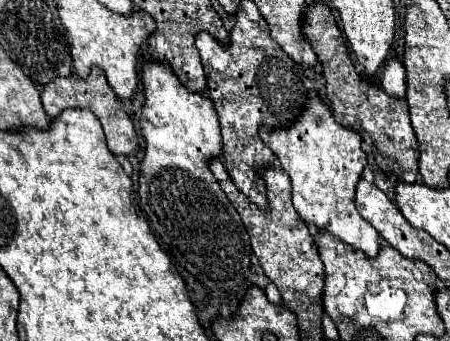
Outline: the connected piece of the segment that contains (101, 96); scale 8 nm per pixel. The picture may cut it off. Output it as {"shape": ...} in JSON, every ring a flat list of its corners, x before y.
{"shape":[[94,68,88,76,88,80,80,80,76,76,72,78,56,78,56,82,50,82,48,86,44,86,44,92,42,92,42,104,44,104,44,110,50,118,58,118,60,112,68,110,68,108,86,108,86,110,92,110,94,116,100,120,102,128,104,128,104,134,106,134,106,142,108,142,108,150,114,154,114,156,134,156,138,152,138,136,134,132,134,126,132,126,132,120,130,116,126,114,124,110,124,104,122,100,114,94,114,90,110,88,104,72,100,68]]}

